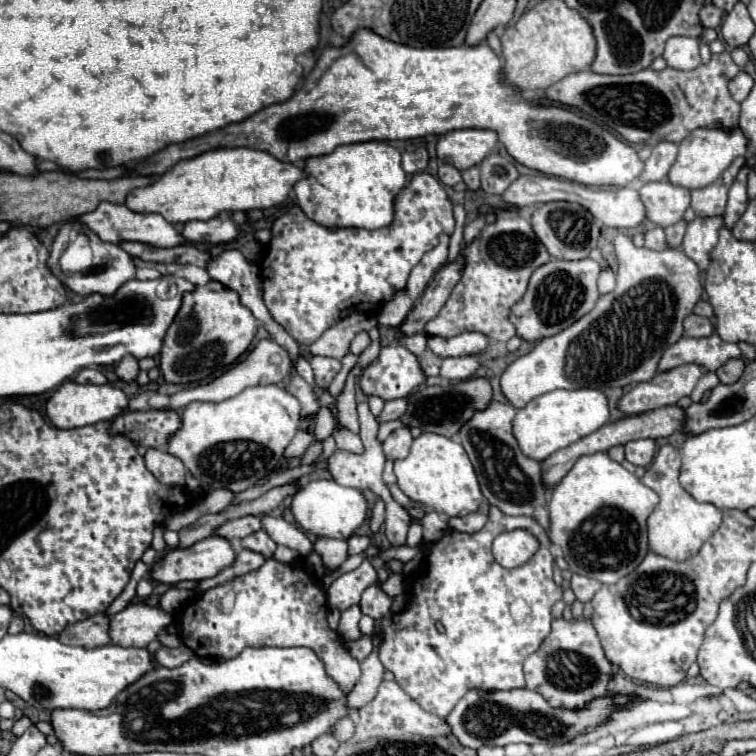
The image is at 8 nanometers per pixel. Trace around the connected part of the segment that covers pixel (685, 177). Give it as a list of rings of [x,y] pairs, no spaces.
[[[695,129],[689,137],[685,137],[679,143],[679,153],[677,159],[673,163],[673,167],[667,173],[667,179],[677,185],[677,187],[685,187],[685,189],[703,189],[707,185],[711,185],[729,165],[735,157],[739,155],[747,155],[747,147],[745,147],[745,137],[741,133],[741,129],[735,131],[721,131],[721,129]]]

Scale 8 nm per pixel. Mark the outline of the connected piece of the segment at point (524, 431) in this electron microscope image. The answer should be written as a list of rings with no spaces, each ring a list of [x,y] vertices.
[[[555,389],[533,399],[529,405],[517,411],[513,421],[513,435],[519,441],[521,451],[535,461],[545,461],[555,451],[569,447],[581,437],[591,435],[609,421],[609,399],[601,389]]]

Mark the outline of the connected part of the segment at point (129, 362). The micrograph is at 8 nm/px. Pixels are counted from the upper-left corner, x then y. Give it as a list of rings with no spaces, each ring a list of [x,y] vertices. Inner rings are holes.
[[[125,355],[115,367],[115,375],[123,381],[135,381],[137,373],[139,373],[139,367],[137,367],[137,359],[133,355]]]

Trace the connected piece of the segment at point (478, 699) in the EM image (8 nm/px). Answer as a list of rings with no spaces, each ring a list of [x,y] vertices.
[[[509,689],[509,691],[469,691],[457,705],[455,709],[443,719],[449,727],[451,733],[459,739],[461,745],[479,749],[483,745],[509,745],[509,743],[565,743],[573,741],[575,737],[583,735],[589,727],[595,727],[611,717],[613,711],[631,707],[635,703],[641,703],[639,697],[627,697],[627,695],[613,695],[613,697],[597,697],[591,703],[587,703],[583,709],[563,709],[563,707],[553,707],[549,705],[547,699],[543,699],[539,693],[529,691],[529,689]]]

